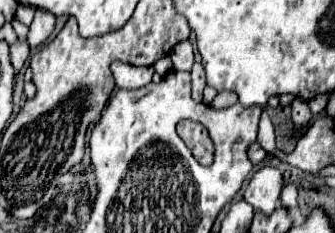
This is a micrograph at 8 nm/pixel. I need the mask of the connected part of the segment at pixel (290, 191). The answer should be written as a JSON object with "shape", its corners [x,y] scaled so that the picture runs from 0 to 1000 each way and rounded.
{"shape":[[[857,785],[839,820],[839,880],[869,906],[875,888],[887,888],[887,803],[875,785]]]}

